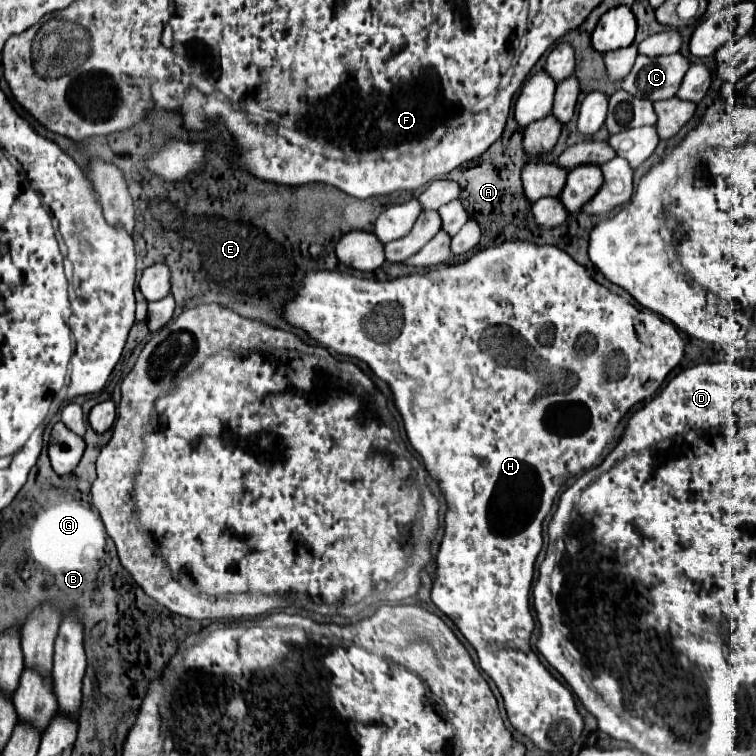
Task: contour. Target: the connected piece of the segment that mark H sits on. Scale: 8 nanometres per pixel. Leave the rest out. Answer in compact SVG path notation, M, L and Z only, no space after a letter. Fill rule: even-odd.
M507 241L501 245L493 245L485 251L475 253L465 263L451 265L451 267L437 267L423 275L413 273L409 277L399 277L393 281L359 279L359 277L341 273L341 271L307 273L297 299L283 309L283 315L289 323L293 323L295 327L307 331L313 339L317 339L319 345L323 345L331 351L337 351L341 355L349 355L349 357L357 357L357 359L365 361L371 367L373 375L377 375L379 379L389 383L393 397L395 397L395 405L403 417L407 437L409 437L411 445L415 447L415 451L423 457L425 467L431 473L431 477L441 483L441 489L443 489L447 505L449 505L447 515L445 515L445 535L439 545L439 553L435 557L437 575L435 575L433 589L431 589L431 601L457 625L457 629L463 633L463 637L477 651L479 667L493 679L493 683L497 685L499 693L505 699L505 711L507 711L511 725L517 731L521 731L523 735L527 735L543 751L569 749L583 731L583 719L577 713L581 702L576 700L577 709L575 709L575 699L573 699L571 691L561 685L561 683L566 683L563 677L547 663L541 654L536 652L537 655L535 655L533 651L529 651L529 647L537 651L536 642L540 635L540 626L536 616L534 616L535 623L533 623L533 617L529 611L529 589L531 589L531 579L533 579L533 567L535 567L534 579L537 579L540 564L545 559L548 548L547 527L551 516L547 517L547 515L553 509L555 495L559 495L561 487L571 477L579 477L581 471L587 471L605 459L605 455L611 451L611 443L615 443L623 431L623 417L629 413L629 409L633 405L641 403L643 399L649 399L651 395L655 395L655 391L663 385L669 371L673 367L677 367L679 361L683 359L683 339L681 339L677 327L673 323L665 321L663 317L655 315L653 311L635 309L631 303L621 299L619 295L615 295L609 289L605 289L603 285L595 283L591 279L591 273L585 267L581 267L577 261L569 259L569 255L565 251L561 251L553 245L539 247L539 245L525 243L525 241Z

